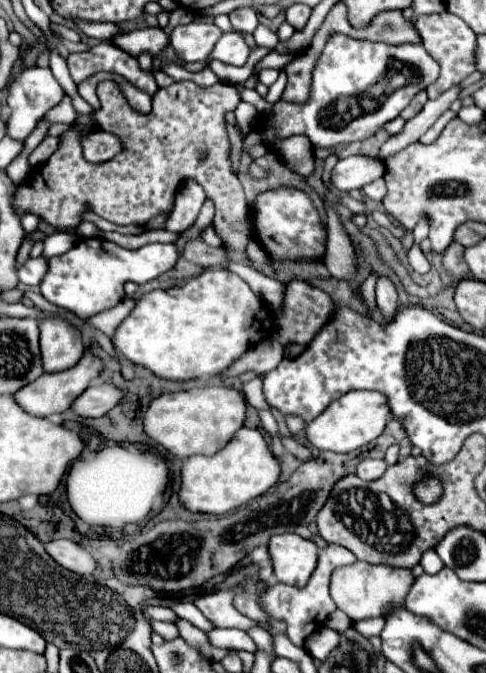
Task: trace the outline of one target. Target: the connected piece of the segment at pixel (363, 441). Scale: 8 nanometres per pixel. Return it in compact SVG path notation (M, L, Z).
M352 390L338 400L334 400L320 416L316 416L306 426L306 438L308 442L318 450L348 454L352 450L358 450L378 438L390 420L386 398L380 392L370 390Z

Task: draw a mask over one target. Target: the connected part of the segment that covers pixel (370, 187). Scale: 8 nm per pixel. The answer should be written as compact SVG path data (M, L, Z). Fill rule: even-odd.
M382 178L374 180L372 184L366 184L362 190L364 190L364 194L366 194L368 198L372 198L372 200L382 200L382 196L386 194L386 186L384 186L384 180L382 180Z

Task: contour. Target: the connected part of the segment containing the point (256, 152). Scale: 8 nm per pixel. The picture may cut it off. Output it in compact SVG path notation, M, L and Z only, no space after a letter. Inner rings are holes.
M340 32L332 34L316 62L314 74L312 74L312 96L308 104L294 106L288 102L276 102L274 104L274 116L264 120L264 128L260 132L252 132L244 140L244 148L250 152L252 158L260 158L268 152L272 152L274 138L288 138L292 134L306 134L314 146L334 146L334 144L346 144L354 140L364 140L372 134L376 134L382 124L394 120L410 102L412 98L422 92L426 86L434 84L440 74L440 64L432 60L432 56L420 46L420 44L400 44L400 46L388 46L388 44L372 44L366 40L354 40L350 36L344 36ZM400 64L396 70L404 74L406 84L400 88L388 86L386 74L390 66ZM374 88L386 88L384 94L372 96ZM344 98L356 98L358 110L362 114L358 116L342 116L342 120L336 118L336 104Z

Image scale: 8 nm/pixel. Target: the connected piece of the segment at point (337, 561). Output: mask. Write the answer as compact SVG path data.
M328 544L324 550L320 550L318 566L312 572L306 586L298 588L298 586L288 586L288 584L272 584L272 586L266 586L260 592L260 596L258 596L260 606L264 608L264 612L268 616L286 624L286 636L290 638L290 642L294 646L304 648L304 640L312 632L316 632L316 628L322 628L324 622L328 620L328 616L336 610L336 604L334 604L334 600L330 598L330 592L328 592L328 582L330 582L332 570L338 568L338 566L344 566L348 562L356 562L356 556L348 548L338 546L338 544Z

